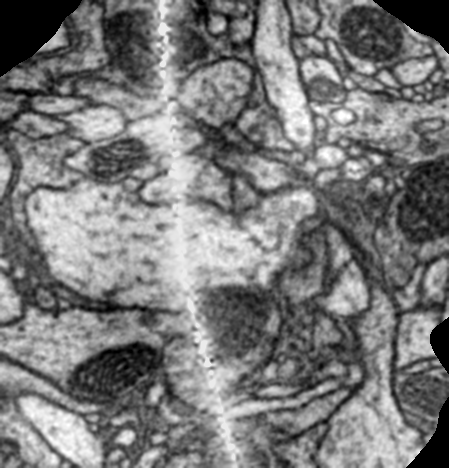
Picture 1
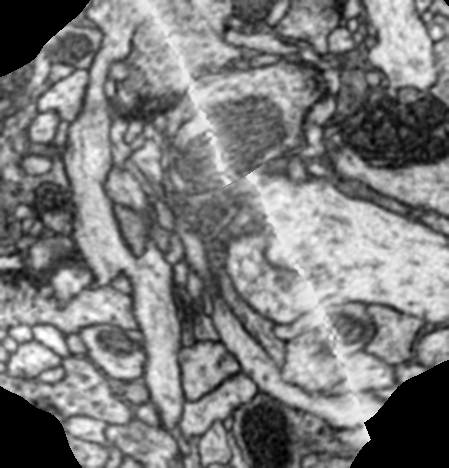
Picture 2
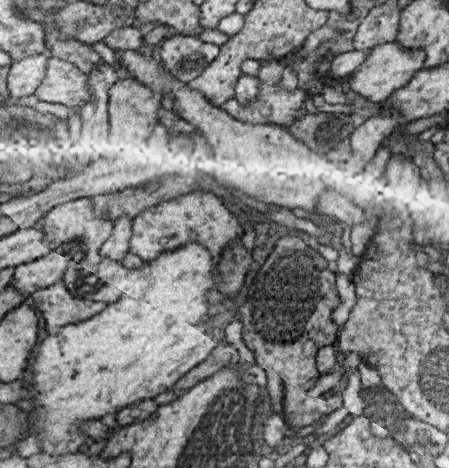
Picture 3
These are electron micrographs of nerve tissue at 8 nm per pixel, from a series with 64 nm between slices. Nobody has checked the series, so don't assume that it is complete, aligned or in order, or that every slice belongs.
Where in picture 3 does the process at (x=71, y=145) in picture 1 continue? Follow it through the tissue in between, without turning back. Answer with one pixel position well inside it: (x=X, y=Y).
(x=56, y=304)

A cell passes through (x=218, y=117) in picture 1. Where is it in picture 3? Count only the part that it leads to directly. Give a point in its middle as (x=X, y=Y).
(x=133, y=110)

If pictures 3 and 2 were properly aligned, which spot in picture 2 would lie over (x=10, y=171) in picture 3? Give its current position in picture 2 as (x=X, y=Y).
(x=311, y=448)

